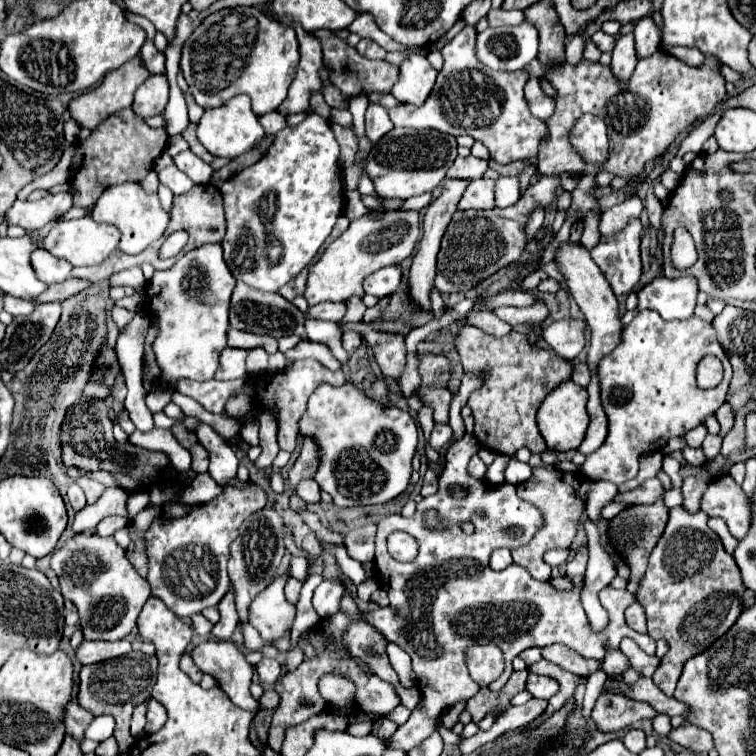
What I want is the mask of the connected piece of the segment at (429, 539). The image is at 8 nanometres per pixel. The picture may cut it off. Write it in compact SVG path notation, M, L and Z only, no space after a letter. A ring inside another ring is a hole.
M466 434L460 442L450 444L450 448L446 452L444 470L442 470L442 474L438 478L438 492L432 494L432 496L422 498L418 502L416 512L414 512L412 518L386 516L378 524L378 536L375 538L375 568L378 574L380 574L380 586L388 592L390 606L380 608L380 610L376 610L372 614L364 614L362 612L362 618L368 620L388 642L398 644L406 654L410 654L410 658L412 658L412 670L418 676L416 678L416 684L422 690L422 704L418 708L414 708L412 710L412 716L408 718L408 722L402 724L402 726L398 726L398 730L394 732L394 736L388 738L388 746L394 746L394 748L400 748L400 750L406 750L406 752L412 750L412 748L416 748L432 732L436 732L436 718L446 708L450 708L458 700L470 700L480 690L480 686L474 680L470 680L468 666L464 662L466 648L470 648L472 644L498 644L498 648L504 654L506 670L504 670L504 674L500 674L498 680L490 682L490 690L504 688L506 680L510 678L512 660L516 658L516 654L520 654L522 650L532 648L532 646L548 646L548 644L560 642L560 644L566 644L568 648L574 648L584 658L594 658L594 660L602 662L604 656L606 656L606 652L608 650L618 650L620 640L628 636L648 656L654 656L654 652L656 652L656 642L650 636L644 636L644 634L634 632L626 624L626 620L624 620L624 610L634 602L634 596L628 590L616 590L612 586L606 586L606 588L600 590L598 598L600 598L602 606L610 614L610 624L608 624L608 628L604 632L592 632L590 630L590 624L588 624L588 618L584 614L582 602L580 602L580 592L582 592L582 586L584 586L584 576L568 576L568 574L562 574L562 578L566 578L566 580L572 582L572 588L566 590L566 592L560 592L560 590L556 590L552 586L552 582L534 580L530 576L530 572L526 572L526 568L522 568L518 564L512 564L512 566L508 566L508 568L504 568L500 572L496 572L496 570L490 568L490 554L492 554L492 550L496 550L496 548L515 549L528 544L532 540L532 536L538 532L538 528L544 526L544 514L538 512L538 508L534 508L534 504L530 504L530 502L526 502L526 500L518 496L516 485L505 482L504 486L496 488L496 486L486 486L486 482L470 476L468 463L470 458L479 450L480 444L474 438L474 434ZM450 484L472 486L472 490L470 490L470 494L464 500L454 500L448 494L448 486ZM426 508L436 508L440 514L444 514L446 520L450 522L450 528L446 528L442 532L430 532L430 530L426 530L422 526L422 514L424 514ZM476 508L482 508L486 512L486 518L472 516ZM464 522L474 524L476 532L472 536L464 534L464 530L462 530L462 524ZM510 526L516 526L523 530L522 534L518 538L514 538L514 540L508 538L506 532L506 529ZM394 530L408 532L408 534L412 534L420 542L420 554L416 556L416 560L412 560L412 562L398 562L398 560L394 560L388 554L388 550L386 550L386 538Z

